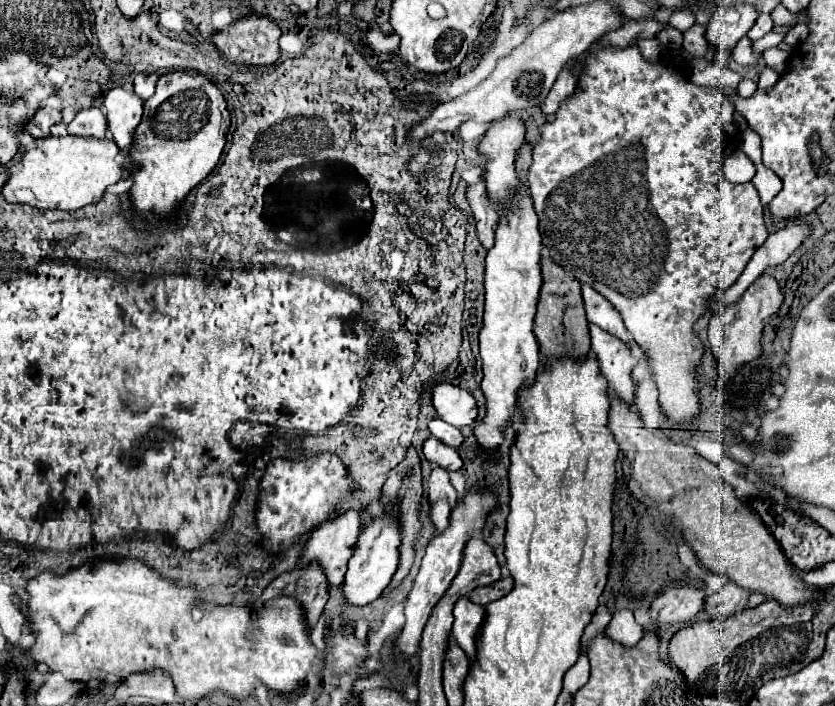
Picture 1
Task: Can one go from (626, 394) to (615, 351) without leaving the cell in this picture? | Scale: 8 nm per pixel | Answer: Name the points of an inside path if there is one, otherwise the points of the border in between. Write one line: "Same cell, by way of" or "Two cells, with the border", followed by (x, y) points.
Same cell, by way of (606, 365)

